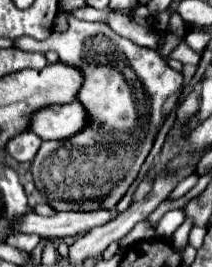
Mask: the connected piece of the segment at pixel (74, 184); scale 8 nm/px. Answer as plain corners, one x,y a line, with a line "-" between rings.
99,27
99,31
91,31
87,39
75,39
75,43
71,43
71,51
67,51
67,63
79,67
87,75
77,99
83,103
83,107
87,107
87,113
91,115
91,127
87,127
85,133
75,135
75,139
67,139
63,143
43,141
35,159
31,161
35,187
57,211
113,209
127,193
145,157
149,155
161,123
161,107
169,95
181,89
183,75
169,69
159,51
143,49
113,33
111,27

